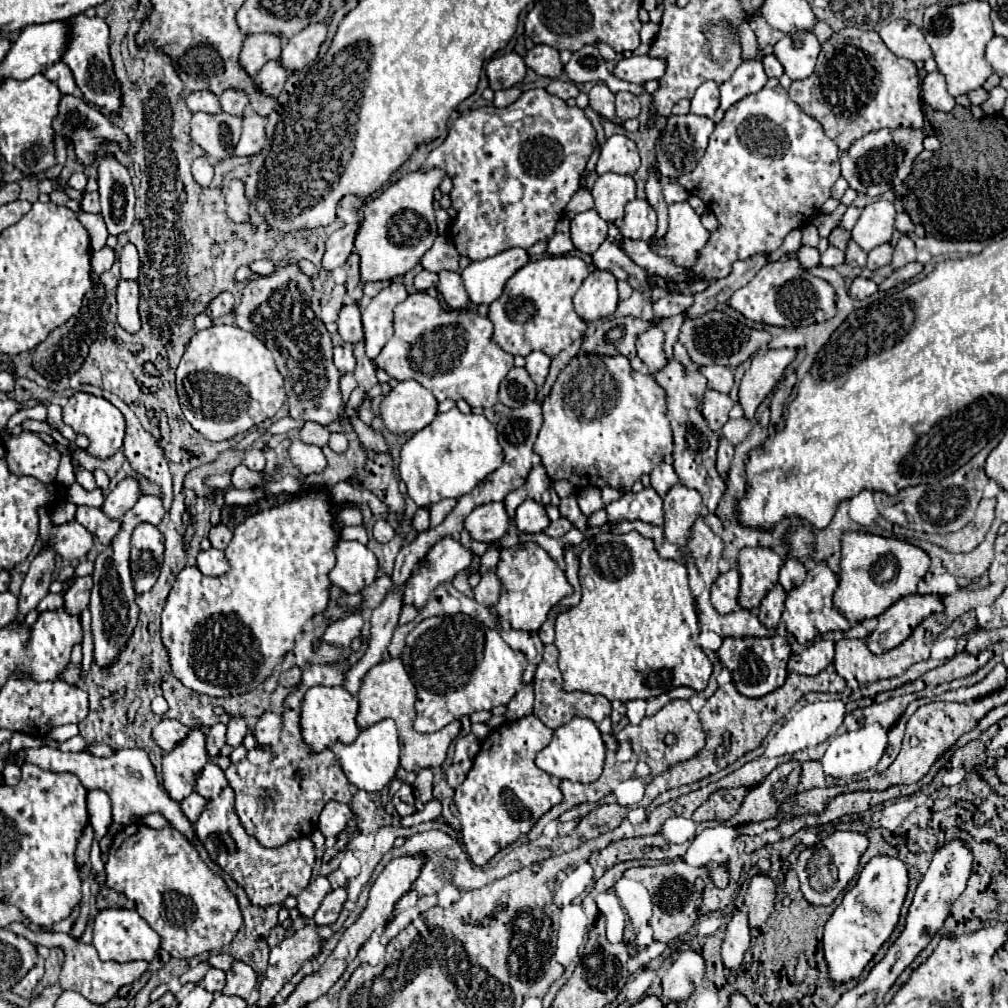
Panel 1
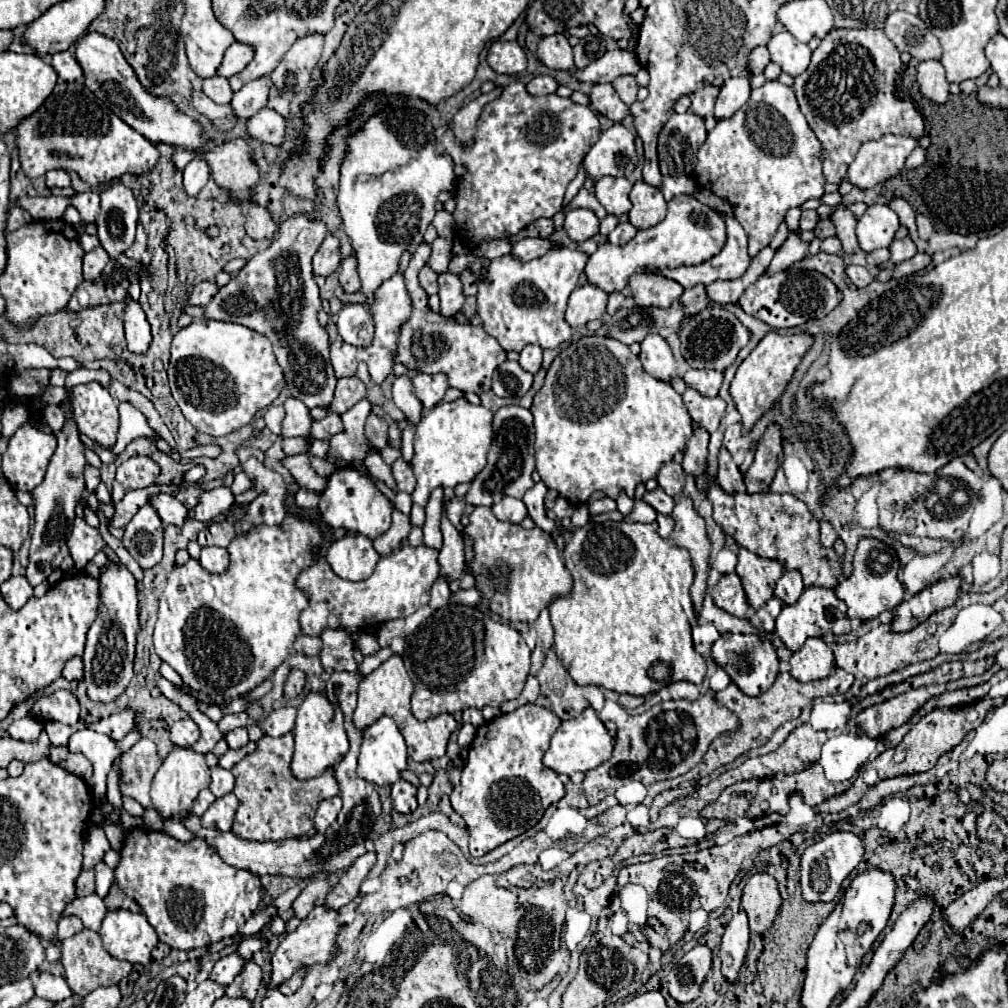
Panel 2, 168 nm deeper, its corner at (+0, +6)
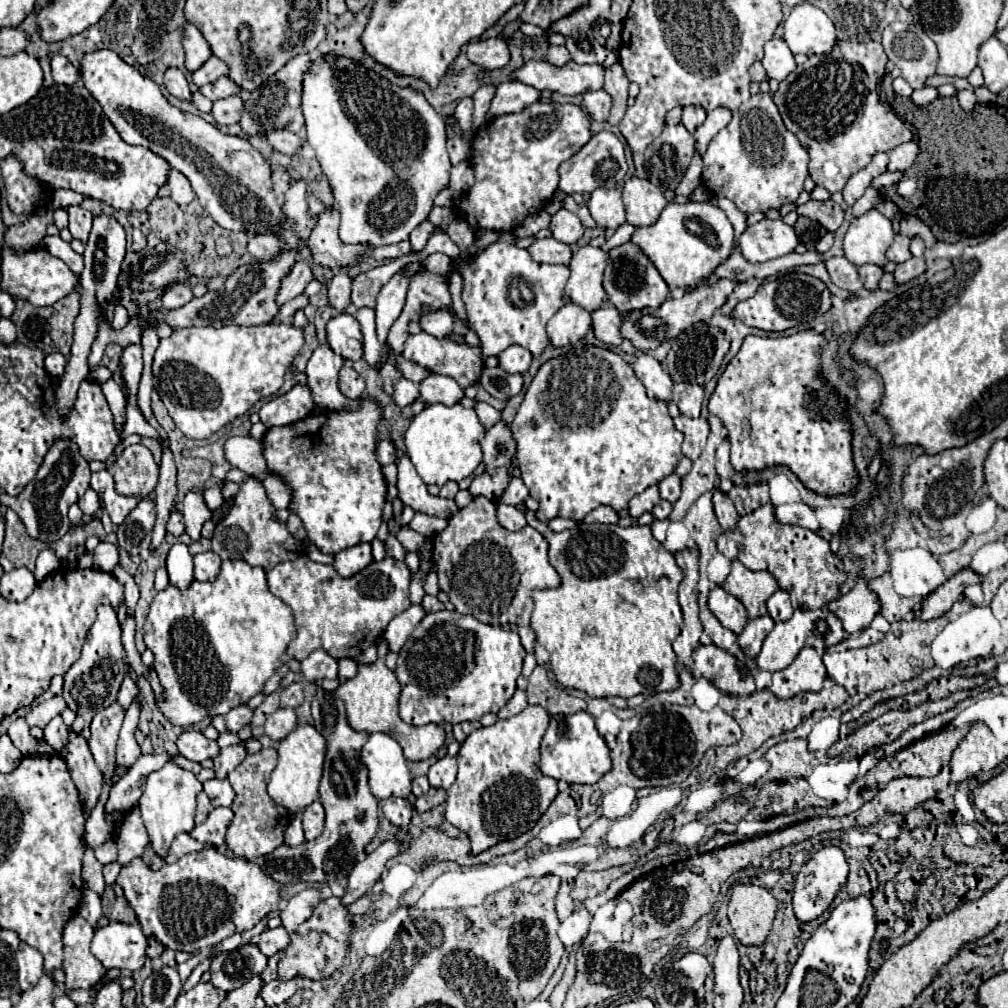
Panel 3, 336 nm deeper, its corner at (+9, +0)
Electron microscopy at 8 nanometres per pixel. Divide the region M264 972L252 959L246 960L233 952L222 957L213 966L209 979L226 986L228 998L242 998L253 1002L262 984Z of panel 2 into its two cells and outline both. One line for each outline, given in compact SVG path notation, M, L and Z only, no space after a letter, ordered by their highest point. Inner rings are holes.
M236 952L224 956L214 964L209 979L227 987L233 983L235 977L243 970L246 961L246 958L241 957L240 953Z
M248 959L233 983L226 987L225 995L228 998L242 998L253 1002L263 978L264 972L262 972L261 967L252 959Z

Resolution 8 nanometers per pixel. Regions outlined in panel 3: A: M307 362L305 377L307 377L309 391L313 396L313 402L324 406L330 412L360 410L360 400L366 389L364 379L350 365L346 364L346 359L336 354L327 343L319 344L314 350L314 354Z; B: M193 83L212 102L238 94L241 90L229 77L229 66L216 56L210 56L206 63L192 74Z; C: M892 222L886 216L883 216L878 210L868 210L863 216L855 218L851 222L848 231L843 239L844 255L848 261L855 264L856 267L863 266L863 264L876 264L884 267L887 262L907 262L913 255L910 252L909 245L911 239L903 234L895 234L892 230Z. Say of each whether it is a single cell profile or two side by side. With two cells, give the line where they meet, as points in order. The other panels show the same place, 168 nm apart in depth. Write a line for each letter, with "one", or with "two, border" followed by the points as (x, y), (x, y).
A: two, border (345, 363), (339, 369), (338, 389), (349, 398), (359, 400)
B: two, border (228, 77), (226, 75), (218, 77), (200, 88)
C: two, border (895, 234), (884, 252), (887, 261)

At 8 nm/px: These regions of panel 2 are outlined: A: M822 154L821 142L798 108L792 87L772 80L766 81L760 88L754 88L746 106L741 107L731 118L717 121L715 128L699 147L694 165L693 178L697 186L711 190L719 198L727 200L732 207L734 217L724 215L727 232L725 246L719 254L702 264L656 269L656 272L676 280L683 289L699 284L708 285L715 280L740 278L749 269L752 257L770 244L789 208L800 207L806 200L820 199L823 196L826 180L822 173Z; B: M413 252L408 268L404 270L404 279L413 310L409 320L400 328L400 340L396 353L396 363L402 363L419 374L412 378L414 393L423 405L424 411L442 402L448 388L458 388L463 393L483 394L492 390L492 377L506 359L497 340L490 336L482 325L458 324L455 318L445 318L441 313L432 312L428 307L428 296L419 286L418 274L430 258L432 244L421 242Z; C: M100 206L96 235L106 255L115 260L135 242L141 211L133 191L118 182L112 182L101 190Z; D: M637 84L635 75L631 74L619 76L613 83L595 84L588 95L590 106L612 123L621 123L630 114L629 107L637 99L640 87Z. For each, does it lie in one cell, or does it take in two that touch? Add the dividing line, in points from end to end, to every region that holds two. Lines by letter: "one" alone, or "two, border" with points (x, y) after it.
A: two, border (735, 217), (746, 233), (747, 252), (752, 256)
B: two, border (419, 373), (432, 374), (443, 372), (447, 376), (449, 386)
C: one
D: two, border (612, 83), (611, 85), (618, 97), (628, 107)

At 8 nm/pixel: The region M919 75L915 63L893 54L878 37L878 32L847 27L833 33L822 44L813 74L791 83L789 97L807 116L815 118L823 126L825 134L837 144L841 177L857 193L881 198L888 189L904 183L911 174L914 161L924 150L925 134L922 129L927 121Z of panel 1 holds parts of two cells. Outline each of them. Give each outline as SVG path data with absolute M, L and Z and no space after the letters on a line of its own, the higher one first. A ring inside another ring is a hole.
M847 27L833 33L833 36L822 44L813 74L809 78L791 83L788 94L807 116L815 118L823 126L825 134L832 138L842 151L865 134L883 128L923 129L927 121L924 115L924 102L922 102L922 79L919 75L915 63L893 54L885 46L885 42L881 41L881 37L878 37L878 32Z
M883 128L865 134L852 142L849 148L839 151L841 177L845 178L849 187L857 193L881 198L888 189L901 185L911 174L914 161L924 150L924 139L923 130L917 128Z

